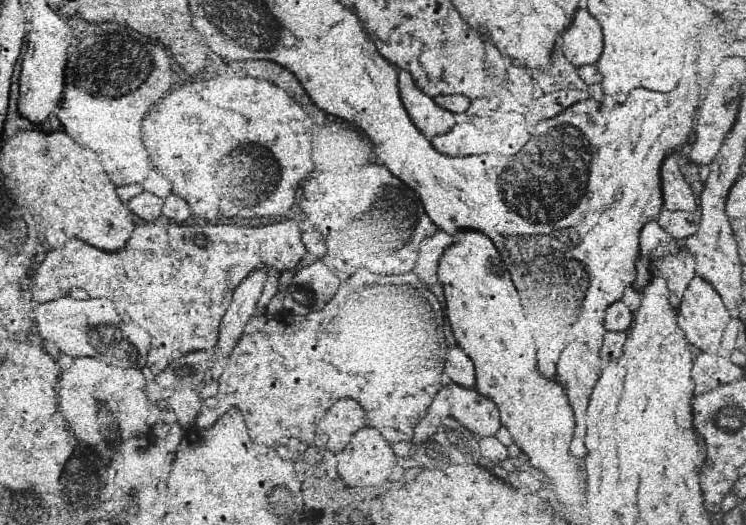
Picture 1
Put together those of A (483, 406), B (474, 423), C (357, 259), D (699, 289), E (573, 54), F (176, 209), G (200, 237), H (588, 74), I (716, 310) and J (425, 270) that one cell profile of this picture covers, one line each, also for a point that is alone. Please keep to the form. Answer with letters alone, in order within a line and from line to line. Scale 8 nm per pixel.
A B
C
D I
E
F
G
H
J

